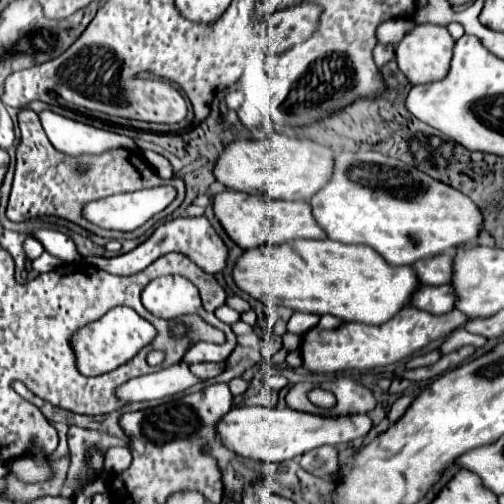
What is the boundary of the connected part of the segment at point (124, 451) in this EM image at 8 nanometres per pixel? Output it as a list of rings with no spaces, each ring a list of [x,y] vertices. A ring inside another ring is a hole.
[[[111,447],[105,453],[105,471],[107,475],[115,475],[131,465],[131,449],[129,447]]]

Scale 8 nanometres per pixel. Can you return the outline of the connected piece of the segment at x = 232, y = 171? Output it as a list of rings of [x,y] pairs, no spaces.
[[[265,139],[265,141],[235,141],[217,159],[215,177],[227,189],[267,195],[283,201],[309,201],[313,193],[321,191],[333,175],[333,151],[313,141],[301,139]]]

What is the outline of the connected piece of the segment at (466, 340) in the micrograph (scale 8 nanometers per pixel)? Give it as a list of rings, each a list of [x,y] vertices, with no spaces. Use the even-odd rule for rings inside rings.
[[[457,329],[457,331],[453,331],[453,333],[443,341],[443,345],[439,347],[439,351],[441,351],[441,355],[447,355],[447,353],[451,353],[451,351],[463,347],[463,345],[473,345],[473,347],[479,349],[479,347],[487,345],[487,339],[485,339],[485,337],[479,337],[479,335],[471,335],[471,333],[465,331],[465,329]]]

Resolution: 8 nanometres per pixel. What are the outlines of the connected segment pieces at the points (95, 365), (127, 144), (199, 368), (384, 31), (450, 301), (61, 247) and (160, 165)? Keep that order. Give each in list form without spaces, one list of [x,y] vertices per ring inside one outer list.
[[[105,313],[101,319],[89,323],[73,335],[77,353],[77,367],[83,375],[103,375],[135,357],[135,353],[149,345],[155,337],[155,327],[137,313]]]
[[[43,111],[39,117],[55,149],[71,157],[101,155],[109,149],[119,149],[119,147],[133,149],[133,151],[139,149],[131,137],[85,125],[85,123],[67,119],[63,115],[57,115],[53,111]]]
[[[197,363],[197,365],[191,365],[191,373],[197,375],[199,379],[211,379],[211,377],[217,377],[221,371],[225,369],[223,363]]]
[[[411,19],[385,21],[377,29],[377,39],[379,39],[379,43],[397,43],[397,41],[401,41],[401,37],[405,37],[405,33],[409,33],[409,29],[413,29],[413,25],[415,25],[415,21],[411,21]]]
[[[421,285],[411,301],[413,307],[423,309],[433,315],[443,315],[443,313],[453,311],[455,303],[457,303],[457,293],[451,285],[439,285],[439,287]]]
[[[37,229],[31,235],[37,241],[41,241],[41,245],[45,247],[45,251],[51,253],[53,257],[59,257],[63,261],[77,261],[79,259],[75,243],[65,233],[55,231],[55,229]]]
[[[143,151],[143,155],[145,155],[145,159],[155,167],[155,171],[157,171],[157,175],[159,175],[159,177],[163,177],[163,179],[173,177],[171,163],[169,163],[165,157],[161,157],[161,155],[153,153],[153,151]]]

